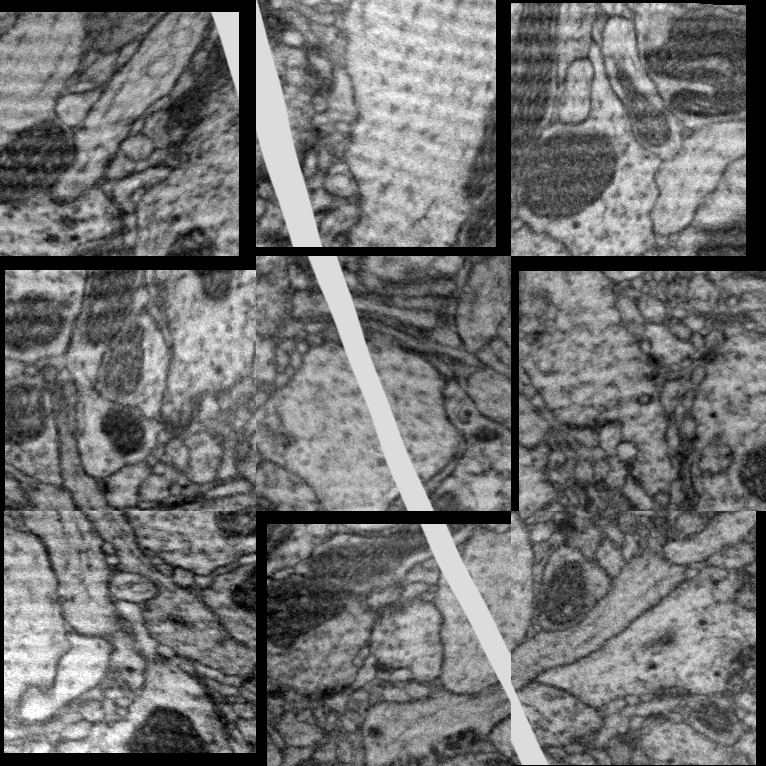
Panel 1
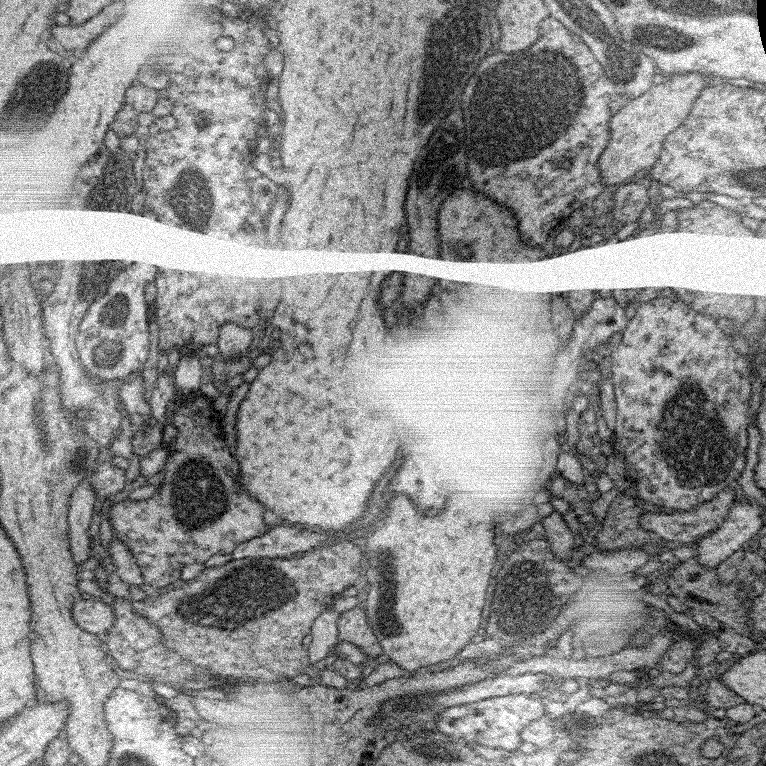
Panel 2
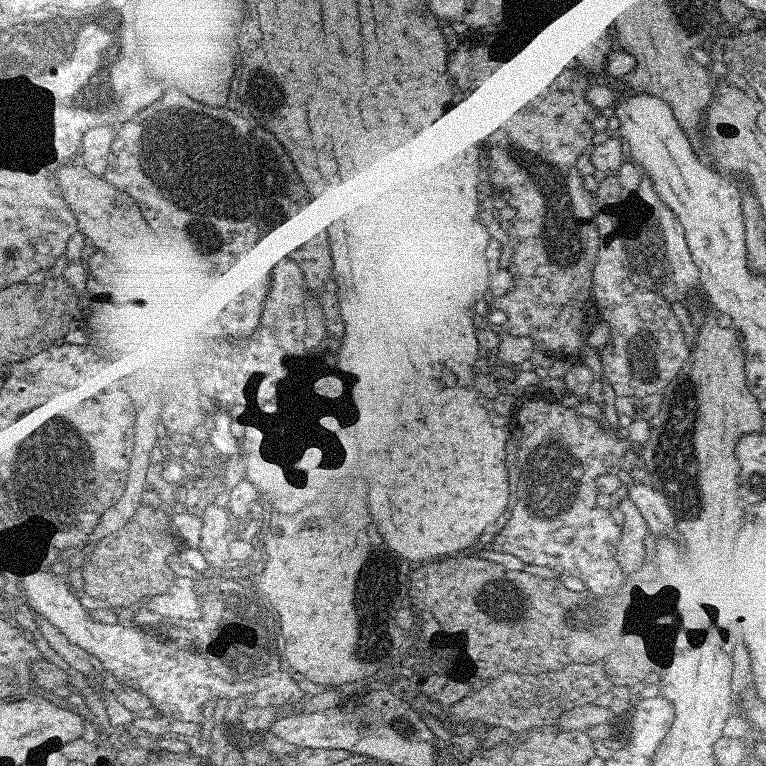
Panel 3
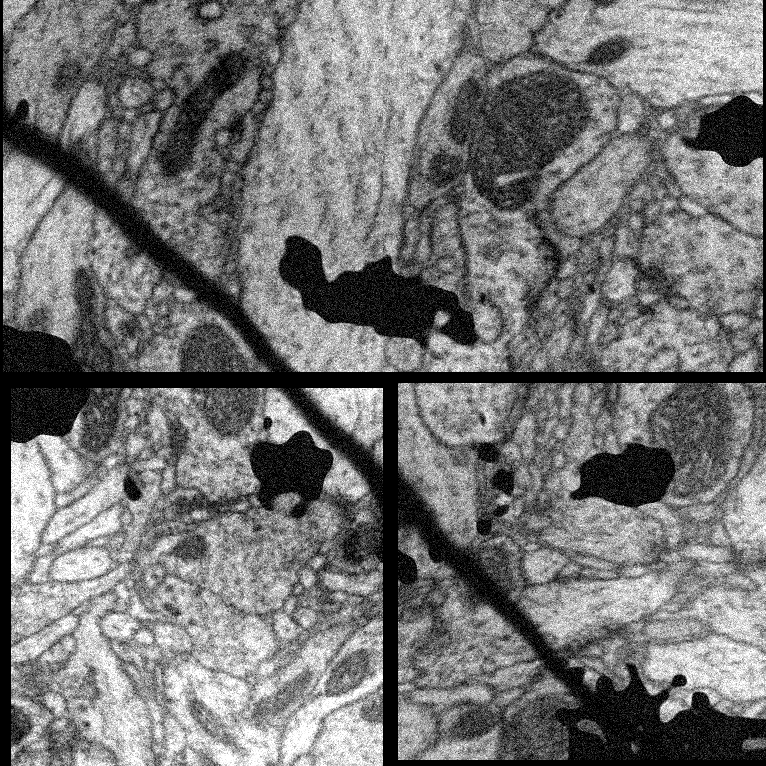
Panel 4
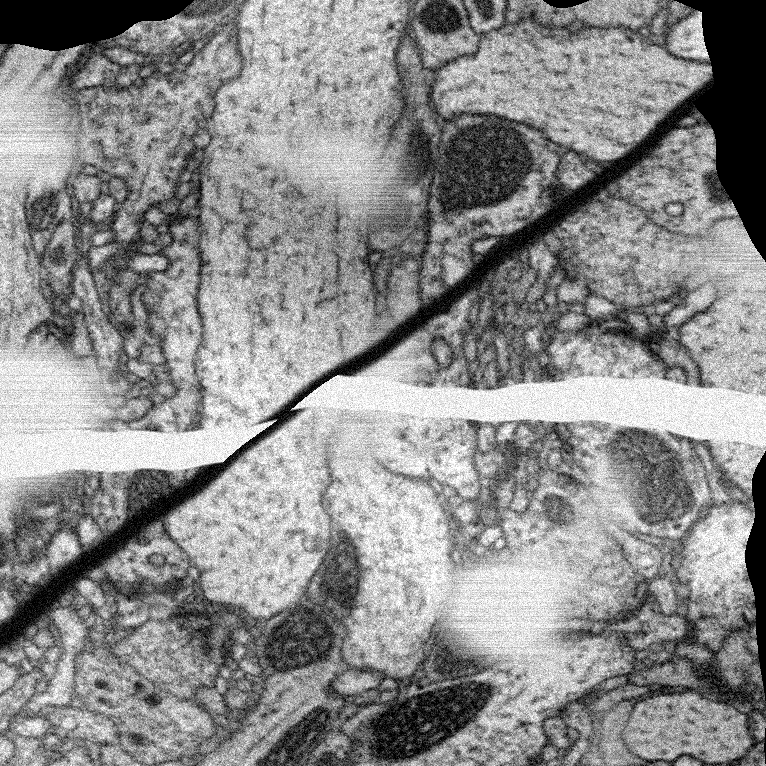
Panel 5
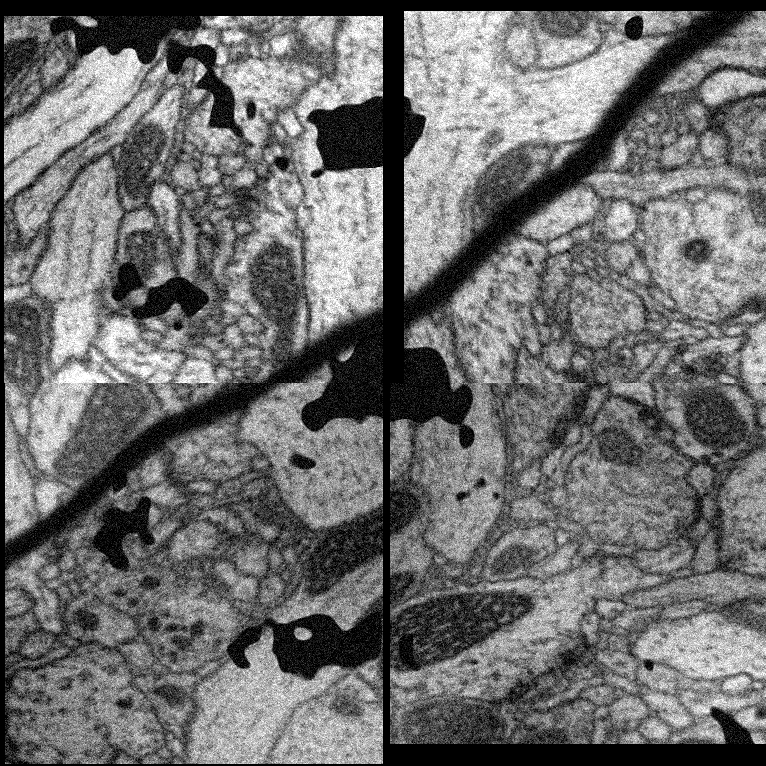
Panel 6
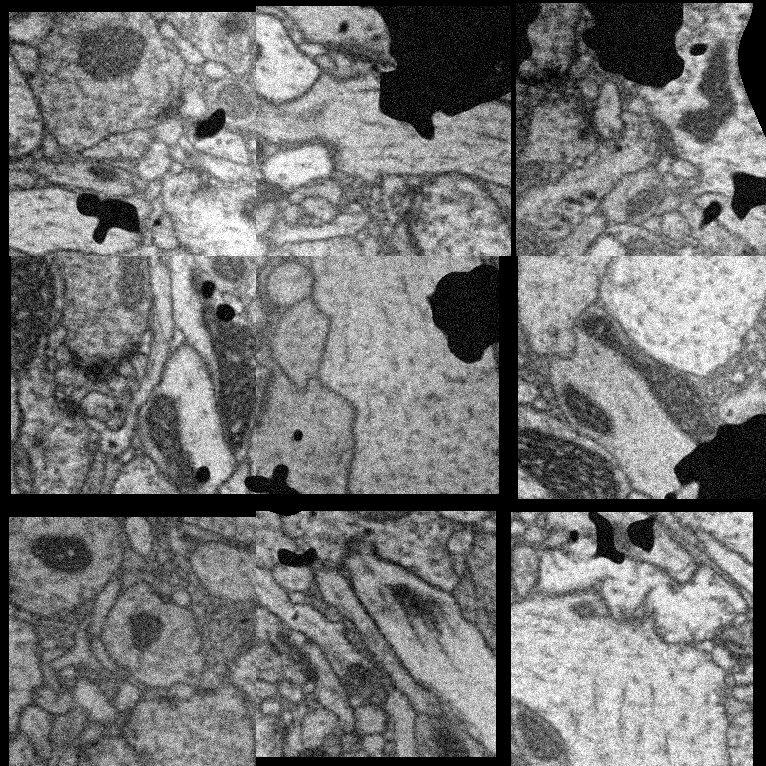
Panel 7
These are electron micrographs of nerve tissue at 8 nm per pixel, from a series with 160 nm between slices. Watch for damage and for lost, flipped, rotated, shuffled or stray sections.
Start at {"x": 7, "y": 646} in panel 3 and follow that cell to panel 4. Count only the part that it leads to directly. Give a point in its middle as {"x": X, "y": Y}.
{"x": 745, "y": 616}

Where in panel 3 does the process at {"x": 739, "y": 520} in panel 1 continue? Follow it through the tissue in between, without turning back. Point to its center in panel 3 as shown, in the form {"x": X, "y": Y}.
{"x": 180, "y": 604}

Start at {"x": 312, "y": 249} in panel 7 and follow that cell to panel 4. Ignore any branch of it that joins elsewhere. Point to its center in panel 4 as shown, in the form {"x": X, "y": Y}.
{"x": 719, "y": 268}

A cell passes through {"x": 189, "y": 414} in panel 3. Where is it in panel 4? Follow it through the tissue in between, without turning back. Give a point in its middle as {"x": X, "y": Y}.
{"x": 592, "y": 520}

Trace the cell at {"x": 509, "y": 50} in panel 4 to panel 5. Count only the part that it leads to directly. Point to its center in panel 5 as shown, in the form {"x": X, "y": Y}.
{"x": 441, "y": 23}

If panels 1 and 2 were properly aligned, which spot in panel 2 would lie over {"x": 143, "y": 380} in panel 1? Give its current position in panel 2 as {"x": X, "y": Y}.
{"x": 120, "y": 358}

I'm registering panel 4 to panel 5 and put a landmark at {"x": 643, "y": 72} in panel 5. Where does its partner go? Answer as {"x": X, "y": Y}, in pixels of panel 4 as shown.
{"x": 709, "y": 14}

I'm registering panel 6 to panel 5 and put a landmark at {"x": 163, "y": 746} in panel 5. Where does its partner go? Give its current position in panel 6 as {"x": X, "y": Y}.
{"x": 205, "y": 658}

